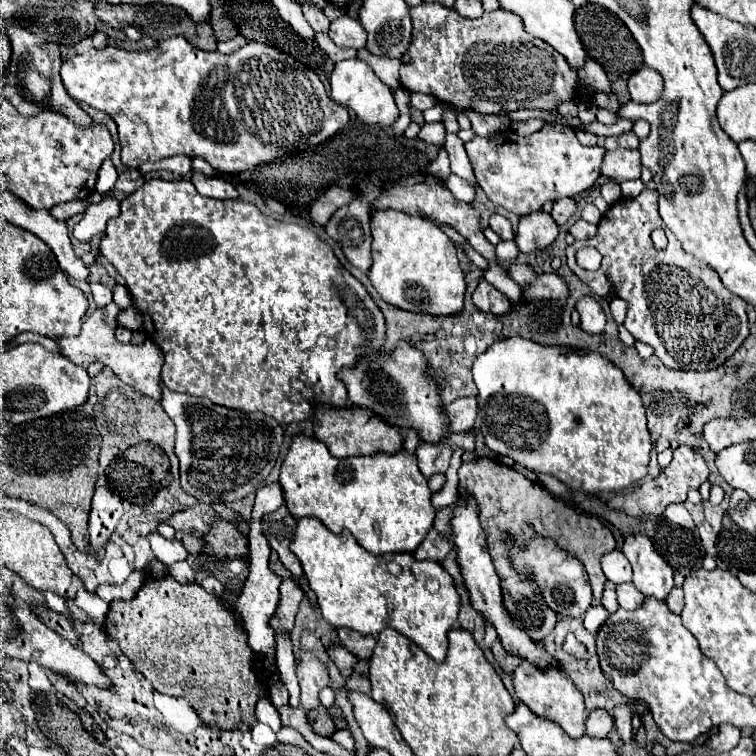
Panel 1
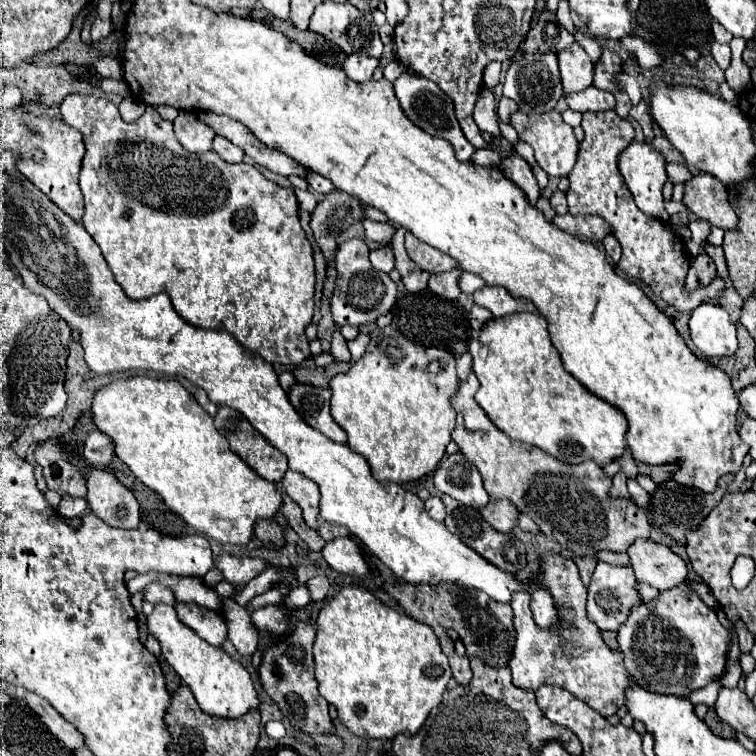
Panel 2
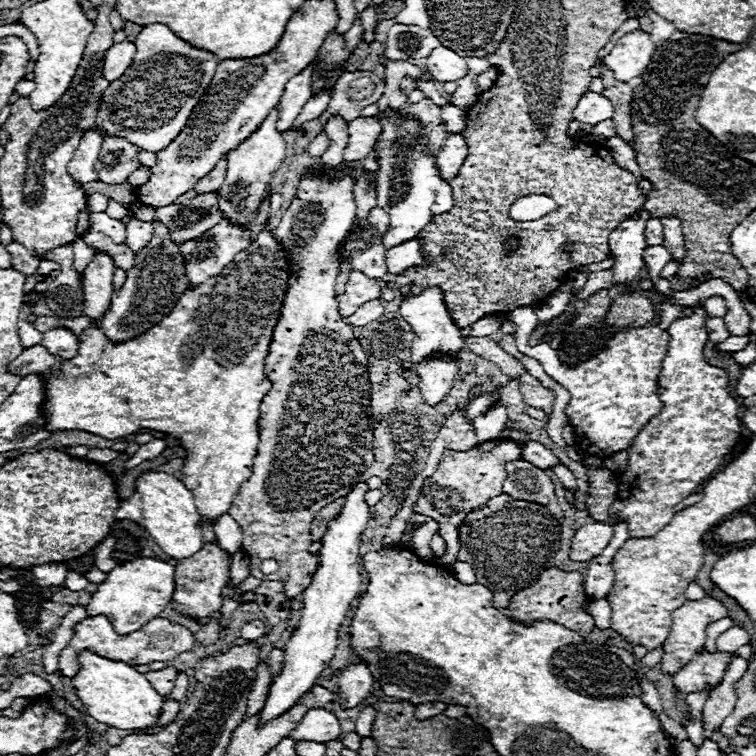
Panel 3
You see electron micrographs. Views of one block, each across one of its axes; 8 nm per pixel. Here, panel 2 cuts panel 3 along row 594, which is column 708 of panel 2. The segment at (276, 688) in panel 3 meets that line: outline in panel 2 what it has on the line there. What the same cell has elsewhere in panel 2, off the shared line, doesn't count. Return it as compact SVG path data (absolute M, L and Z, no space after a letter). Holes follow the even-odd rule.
M700 304L690 318L690 336L706 358L732 356L738 348L736 326L718 304Z

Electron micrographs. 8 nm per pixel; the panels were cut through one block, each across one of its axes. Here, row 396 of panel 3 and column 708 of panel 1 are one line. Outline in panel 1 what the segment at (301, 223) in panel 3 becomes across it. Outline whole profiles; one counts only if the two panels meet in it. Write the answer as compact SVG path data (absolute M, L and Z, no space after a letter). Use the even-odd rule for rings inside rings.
M644 188L636 198L620 198L620 200L618 200L616 204L612 204L612 206L608 208L608 212L602 216L602 220L600 220L600 224L598 224L596 236L590 238L590 240L578 240L578 242L574 242L572 250L574 250L574 256L572 256L572 272L576 274L576 270L578 270L576 276L578 276L584 284L588 284L596 296L606 296L606 292L608 292L608 282L610 282L612 290L614 290L622 300L626 300L626 304L628 304L628 316L626 316L626 324L624 324L626 330L628 330L636 340L650 344L650 346L654 348L654 354L656 354L656 356L664 362L664 366L668 366L668 368L674 368L674 370L714 370L714 368L718 368L720 364L724 364L726 358L730 358L730 356L740 348L738 342L744 342L744 340L748 338L748 330L744 330L744 334L740 334L738 328L742 328L742 326L736 326L738 320L744 320L744 318L746 318L746 302L740 300L736 294L732 294L732 292L722 284L720 276L716 274L716 270L712 270L712 266L704 264L702 260L696 260L692 254L688 254L688 252L682 250L680 242L676 240L676 236L674 236L672 232L668 232L668 228L664 226L660 214L658 214L658 192L656 192L656 190ZM656 228L664 230L666 236L668 236L668 246L666 246L664 250L656 250L654 244L652 244L652 240L650 240L650 232L656 230ZM584 246L594 246L594 248L598 248L598 252L602 254L602 266L600 266L596 272L588 272L588 270L584 270L584 268L580 268L580 266L576 264L576 252L578 252L580 248L584 248Z

